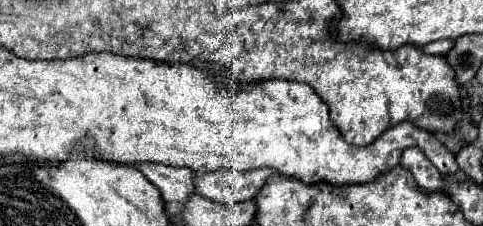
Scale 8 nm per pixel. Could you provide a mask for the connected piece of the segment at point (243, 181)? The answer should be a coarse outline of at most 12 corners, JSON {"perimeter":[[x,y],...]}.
{"perimeter":[[272,169],[196,173],[196,189],[216,203],[254,199]]}

